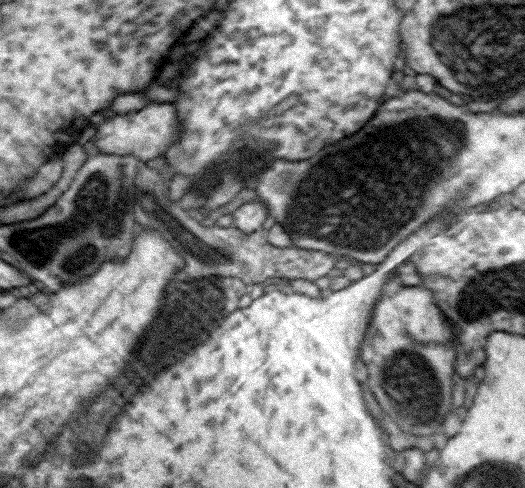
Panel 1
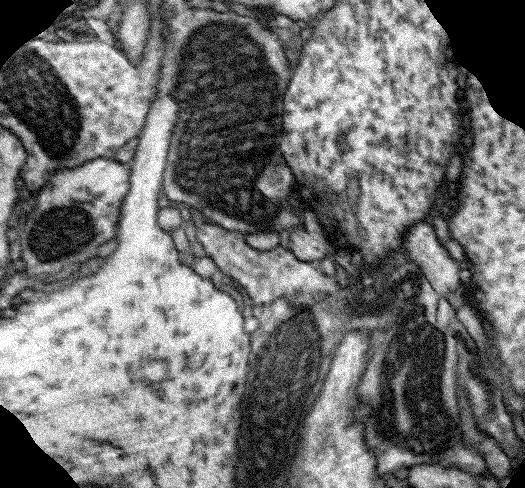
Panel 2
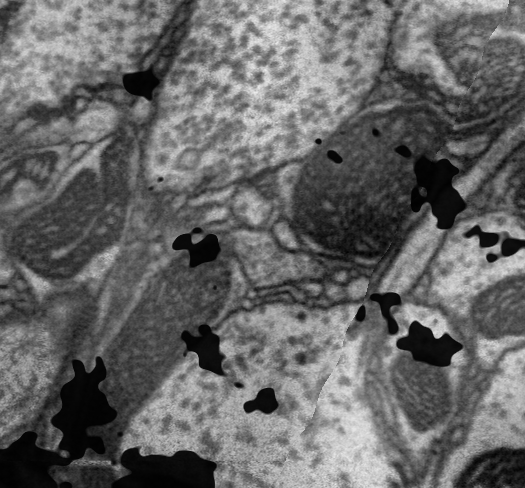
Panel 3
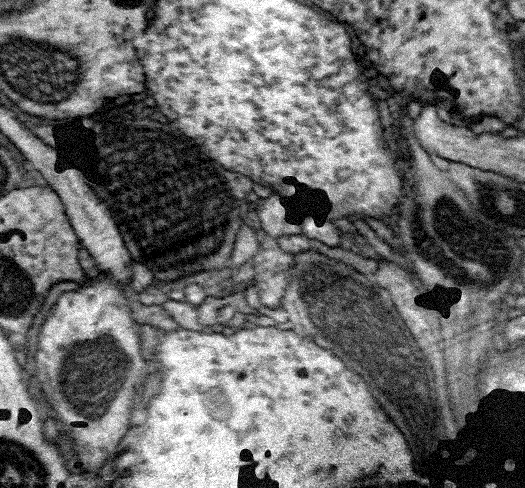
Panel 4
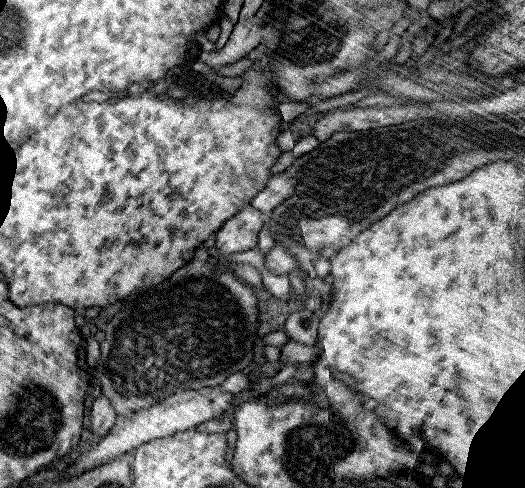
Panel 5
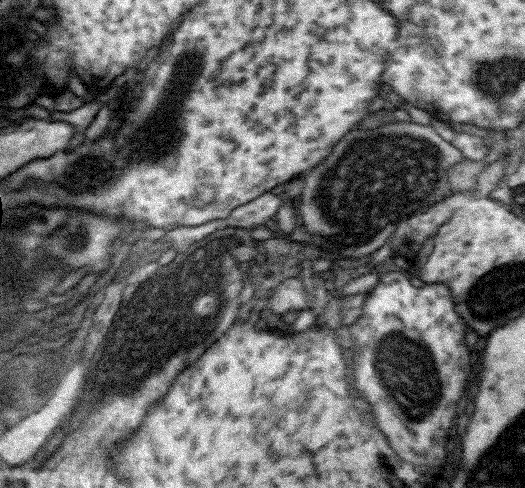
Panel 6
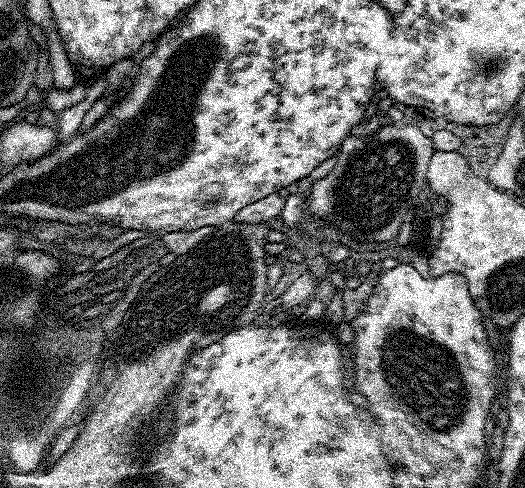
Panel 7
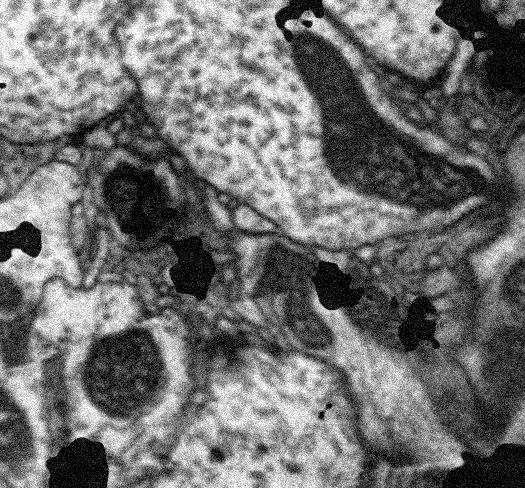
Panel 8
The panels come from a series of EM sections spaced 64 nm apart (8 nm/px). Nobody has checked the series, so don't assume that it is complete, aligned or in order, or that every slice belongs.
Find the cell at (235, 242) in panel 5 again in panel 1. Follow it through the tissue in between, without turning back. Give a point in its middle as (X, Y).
(249, 218)

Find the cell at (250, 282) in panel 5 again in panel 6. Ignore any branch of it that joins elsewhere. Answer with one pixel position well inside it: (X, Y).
(285, 216)

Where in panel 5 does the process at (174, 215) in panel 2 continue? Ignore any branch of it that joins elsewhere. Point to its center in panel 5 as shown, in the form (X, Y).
(293, 352)

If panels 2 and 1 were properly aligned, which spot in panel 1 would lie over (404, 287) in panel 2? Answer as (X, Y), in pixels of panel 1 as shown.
(122, 181)

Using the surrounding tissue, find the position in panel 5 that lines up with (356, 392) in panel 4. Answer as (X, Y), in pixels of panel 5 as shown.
(432, 197)

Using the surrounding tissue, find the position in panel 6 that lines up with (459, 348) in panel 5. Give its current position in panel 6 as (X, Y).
(293, 473)

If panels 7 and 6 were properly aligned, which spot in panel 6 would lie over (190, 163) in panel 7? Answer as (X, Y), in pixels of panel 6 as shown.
(183, 162)

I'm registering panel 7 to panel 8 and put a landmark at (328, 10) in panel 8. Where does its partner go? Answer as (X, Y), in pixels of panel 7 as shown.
(193, 0)

